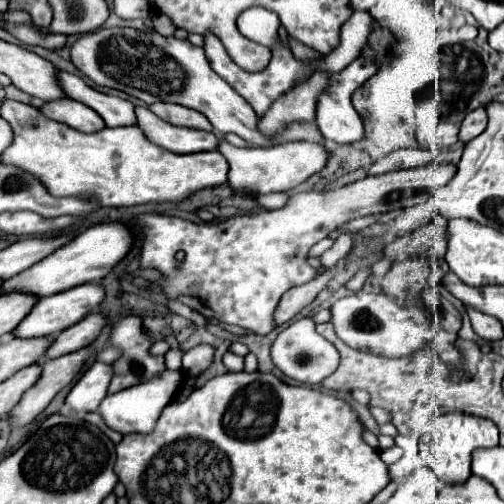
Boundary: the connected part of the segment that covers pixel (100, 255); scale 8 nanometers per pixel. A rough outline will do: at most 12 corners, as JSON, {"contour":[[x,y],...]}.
{"contour":[[119,221],[97,223],[7,279],[1,293],[47,297],[101,281],[133,247]]}

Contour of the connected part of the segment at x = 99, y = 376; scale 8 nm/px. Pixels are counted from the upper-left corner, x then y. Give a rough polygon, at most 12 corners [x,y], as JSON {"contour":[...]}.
{"contour":[[95,361],[67,395],[75,411],[97,411],[113,367]]}

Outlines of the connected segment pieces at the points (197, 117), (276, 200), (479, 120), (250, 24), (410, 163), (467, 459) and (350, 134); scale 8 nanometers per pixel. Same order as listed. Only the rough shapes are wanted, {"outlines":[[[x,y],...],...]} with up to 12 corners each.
{"outlines":[[[173,105],[149,109],[175,127],[213,131],[205,115]],[[285,193],[261,195],[257,203],[265,209],[279,209],[287,203]],[[483,107],[471,111],[461,123],[459,141],[469,143],[485,131]],[[249,7],[237,17],[247,39],[273,47],[279,17],[265,7]],[[399,149],[369,165],[367,175],[433,163],[429,149]],[[435,415],[419,453],[445,483],[465,483],[475,449],[497,447],[489,419]],[[357,57],[317,97],[315,123],[339,145],[363,139],[351,105],[379,63]]]}

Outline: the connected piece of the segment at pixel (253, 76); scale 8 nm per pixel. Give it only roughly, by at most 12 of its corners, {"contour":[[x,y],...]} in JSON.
{"contour":[[205,35],[211,69],[259,117],[297,79],[311,75],[281,43],[265,71],[247,73]]}

